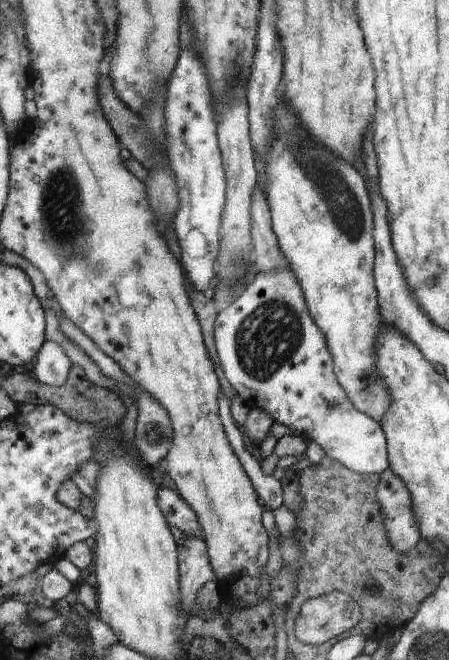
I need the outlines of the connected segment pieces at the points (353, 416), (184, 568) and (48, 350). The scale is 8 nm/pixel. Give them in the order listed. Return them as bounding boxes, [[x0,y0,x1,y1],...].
[[214,269,389,477],[177,535,218,615],[34,340,73,387]]

